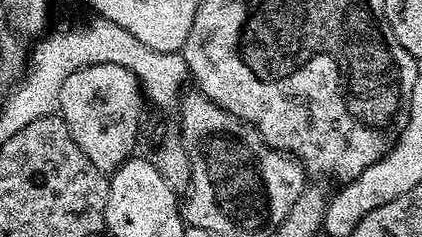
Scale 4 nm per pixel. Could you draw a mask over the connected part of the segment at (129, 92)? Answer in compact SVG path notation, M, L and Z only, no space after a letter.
M93 65L77 69L77 73L69 73L69 77L65 77L65 85L61 85L59 90L57 111L63 116L65 125L73 141L77 141L81 153L85 153L85 157L89 157L89 161L93 161L97 169L114 173L120 165L132 158L134 151L131 150L134 147L136 150L137 140L141 135L141 123L138 123L138 119L143 115L143 103L145 104L145 95L141 90L139 78L133 72L121 65Z

